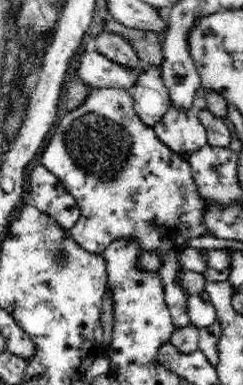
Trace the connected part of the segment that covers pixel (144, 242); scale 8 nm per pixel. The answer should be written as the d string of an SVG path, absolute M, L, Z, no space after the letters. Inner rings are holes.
M122 87L91 88L89 96L80 103L79 108L58 119L40 155L41 165L64 184L65 190L79 205L81 217L73 228L67 230L75 244L89 253L102 254L113 240L132 238L138 242L142 252L158 252L162 263L156 273L163 283L171 320L175 328L187 328L191 324L187 312L187 293L177 283L177 278L185 272L181 270L179 254L186 247L187 240L208 235L202 216L204 198L195 185L189 161L163 144L153 127L138 117L134 98Z

